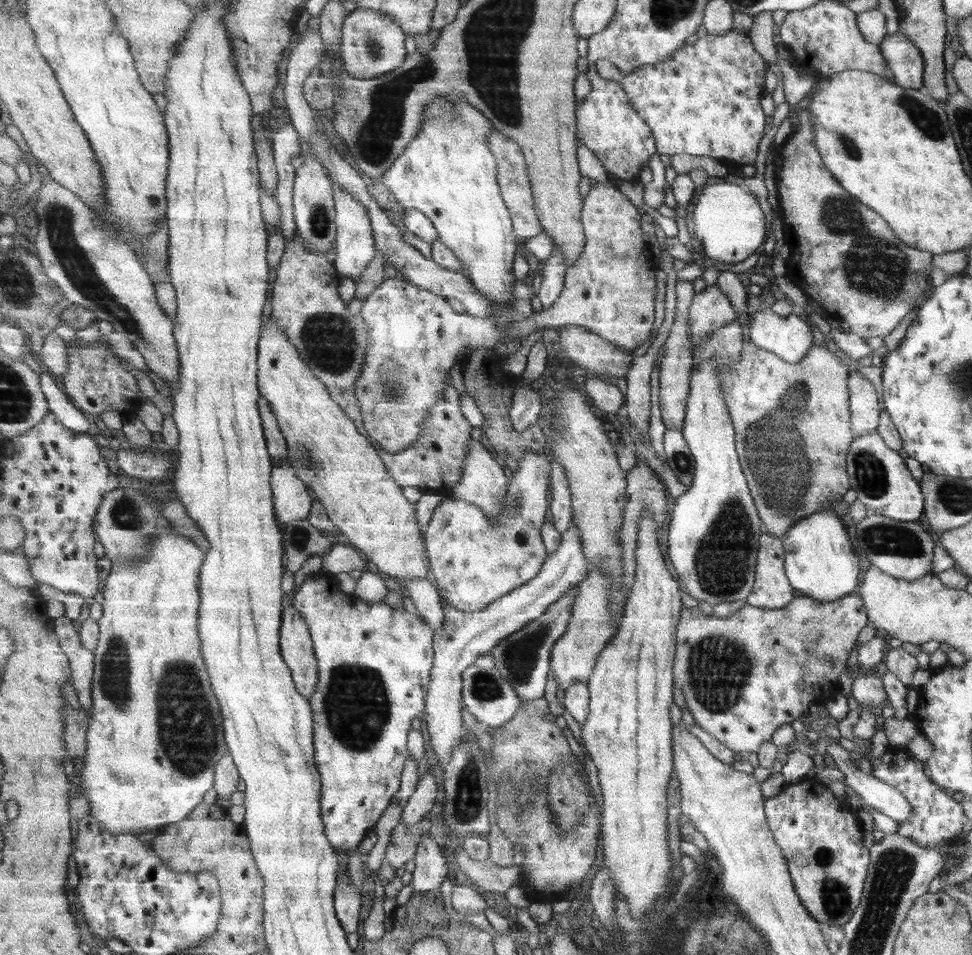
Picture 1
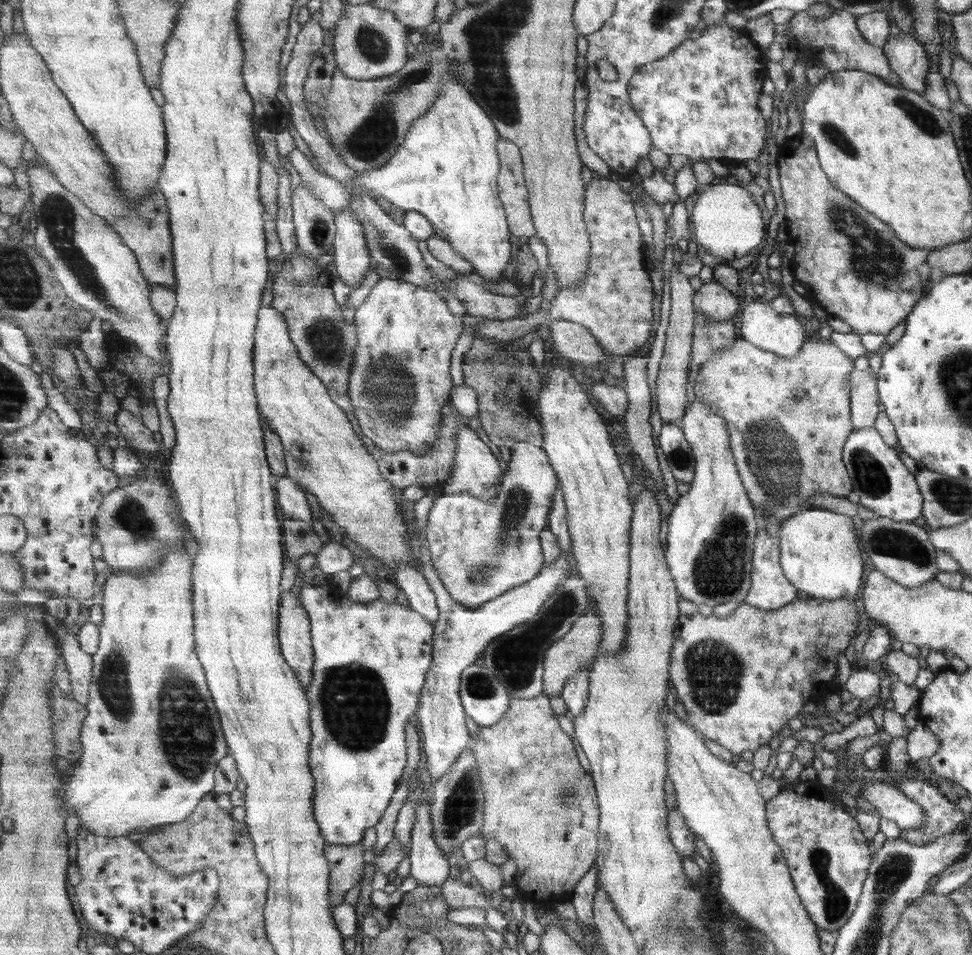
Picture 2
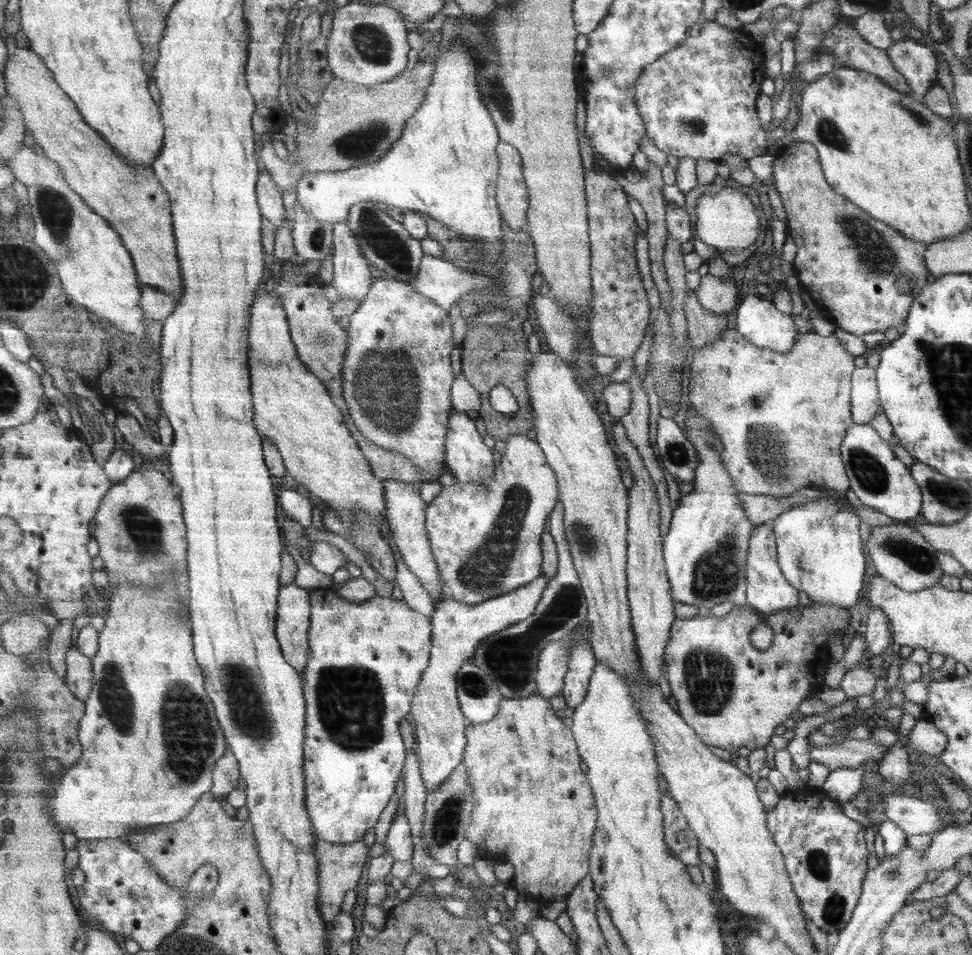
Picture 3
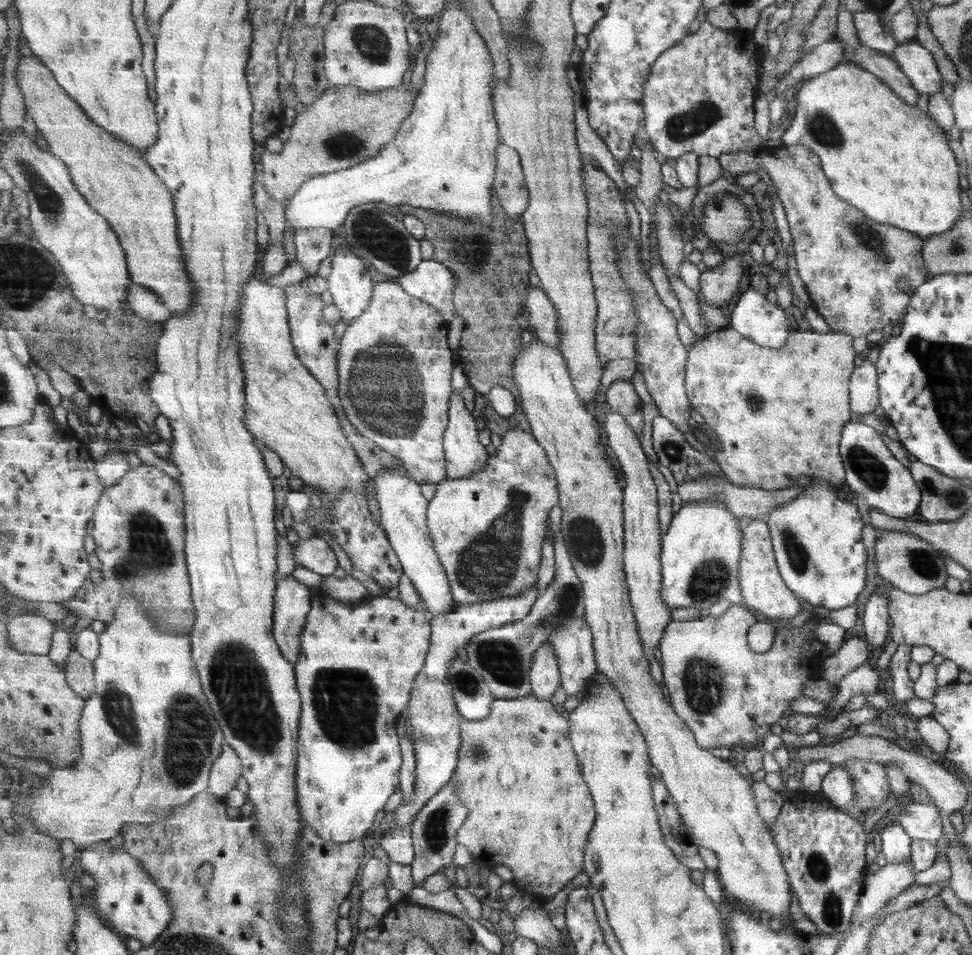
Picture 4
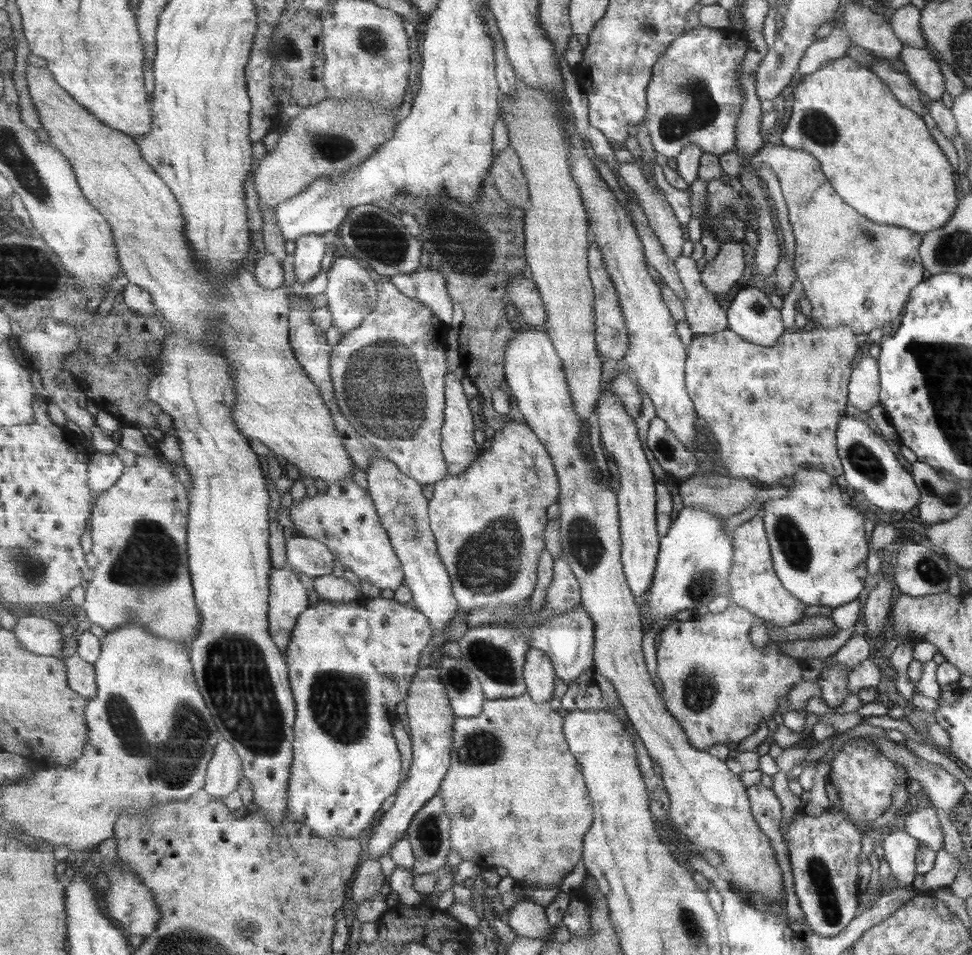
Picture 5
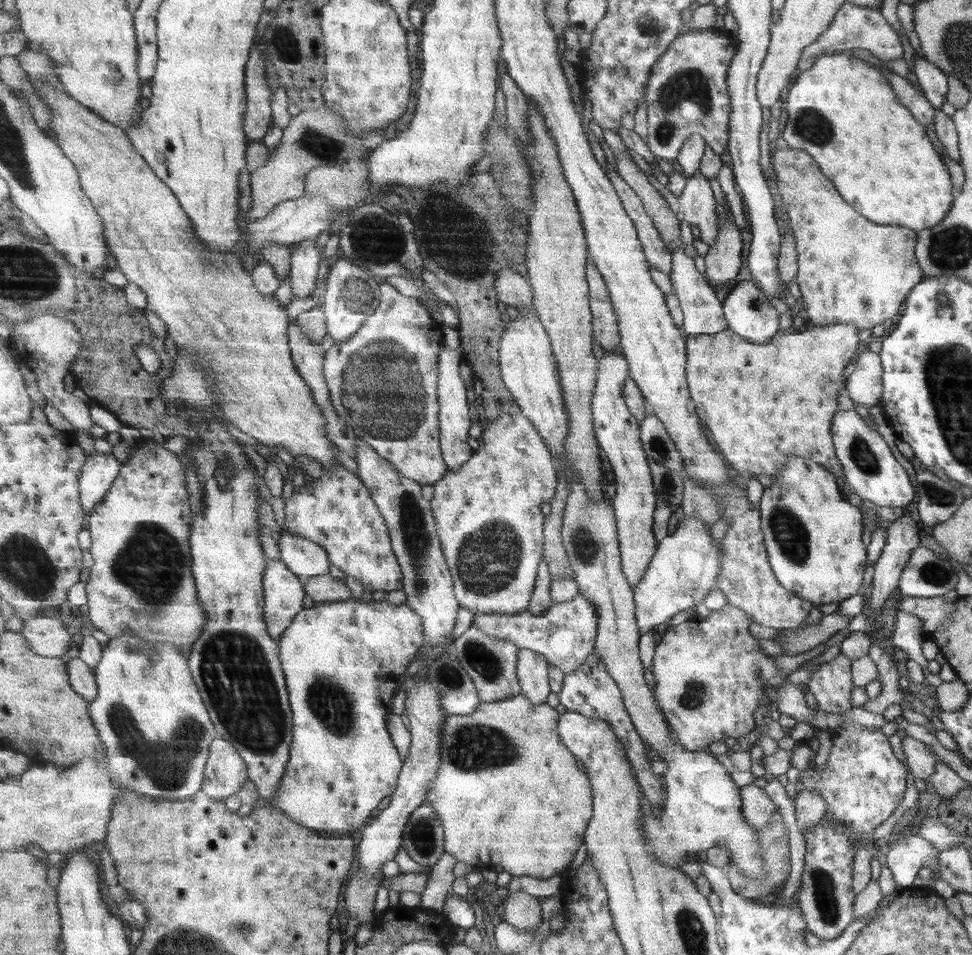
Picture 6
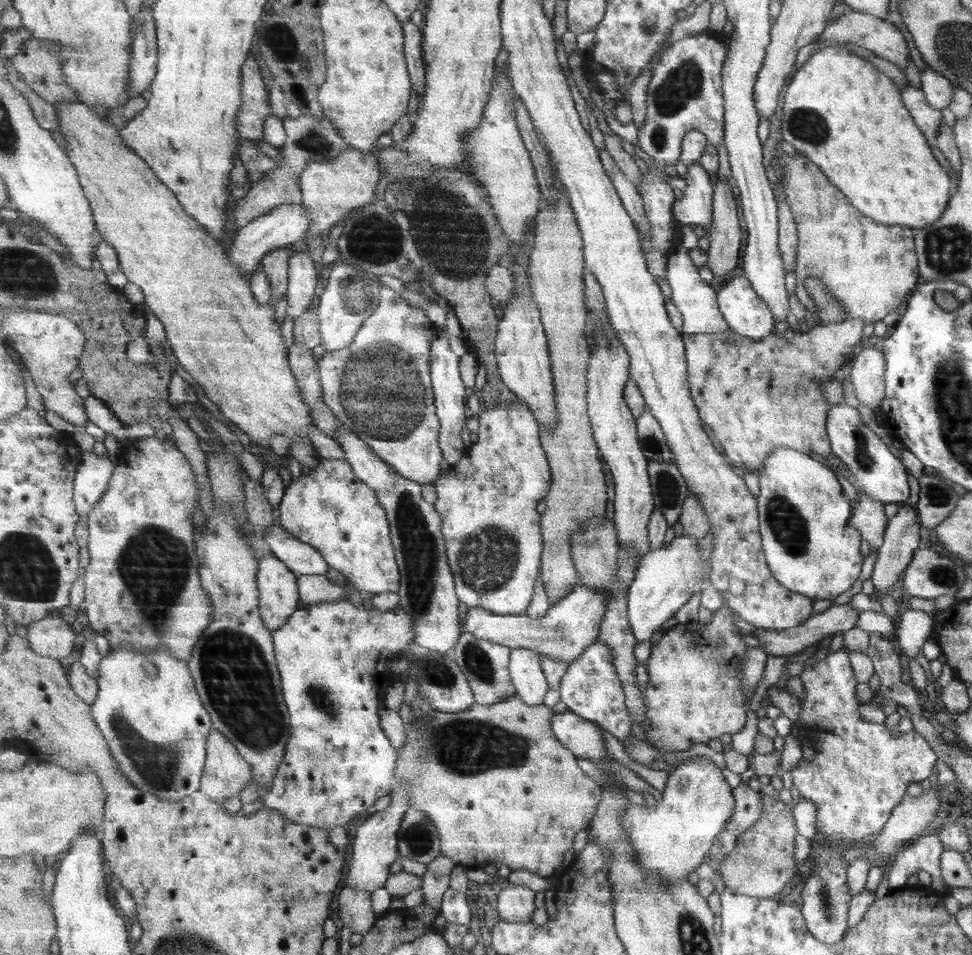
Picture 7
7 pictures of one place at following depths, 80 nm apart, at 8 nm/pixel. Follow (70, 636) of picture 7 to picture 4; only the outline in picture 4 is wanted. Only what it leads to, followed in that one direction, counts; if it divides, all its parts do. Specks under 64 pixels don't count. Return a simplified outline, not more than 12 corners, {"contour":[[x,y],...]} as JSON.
{"contour":[[34,614],[7,618],[15,650],[49,654],[57,623]]}

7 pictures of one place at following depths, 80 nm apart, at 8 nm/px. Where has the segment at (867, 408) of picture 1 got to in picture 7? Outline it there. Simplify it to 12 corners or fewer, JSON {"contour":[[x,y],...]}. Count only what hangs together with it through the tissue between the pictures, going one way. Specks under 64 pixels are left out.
{"contour":[[867,346],[849,369],[853,394],[876,411],[884,397],[882,351]]}

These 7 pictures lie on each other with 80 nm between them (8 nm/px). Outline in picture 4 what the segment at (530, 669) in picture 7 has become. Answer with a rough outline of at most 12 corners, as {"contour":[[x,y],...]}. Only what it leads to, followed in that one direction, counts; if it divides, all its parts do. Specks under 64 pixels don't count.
{"contour":[[554,648],[535,653],[532,694],[551,701],[562,687],[562,668]]}

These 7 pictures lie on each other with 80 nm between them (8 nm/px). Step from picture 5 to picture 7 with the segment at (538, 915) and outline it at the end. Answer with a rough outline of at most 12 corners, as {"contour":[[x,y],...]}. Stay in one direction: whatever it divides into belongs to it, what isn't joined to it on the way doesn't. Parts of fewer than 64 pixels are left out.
{"contour":[[505,882],[497,894],[501,921],[529,923],[534,890]]}

